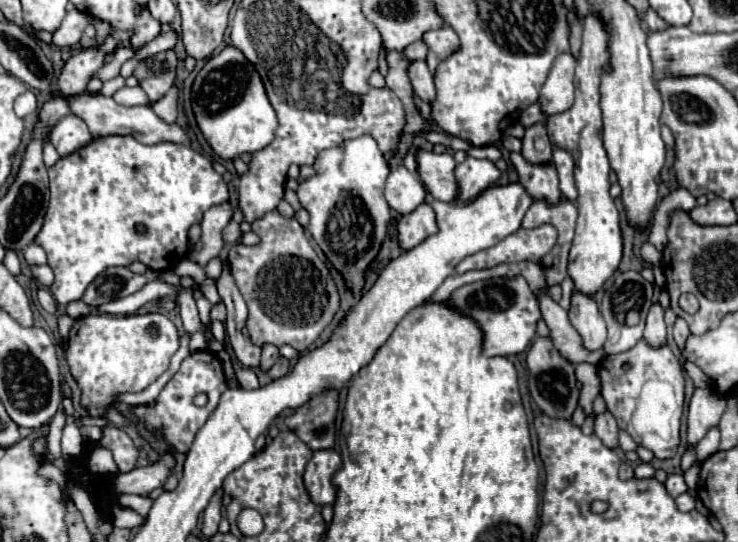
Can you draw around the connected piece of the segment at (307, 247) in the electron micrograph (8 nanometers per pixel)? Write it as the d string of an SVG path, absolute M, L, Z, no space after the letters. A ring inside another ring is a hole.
M270 211L262 219L252 223L252 229L260 235L260 243L246 247L242 243L232 245L228 253L230 269L236 279L236 285L248 305L250 317L246 323L246 329L250 333L250 341L254 345L266 345L272 343L276 347L292 345L296 351L304 353L322 333L322 329L332 321L334 313L338 311L338 291L330 277L330 271L326 265L318 259L316 251L312 249L310 241L306 239L306 233L302 225L296 219L286 219L278 211Z

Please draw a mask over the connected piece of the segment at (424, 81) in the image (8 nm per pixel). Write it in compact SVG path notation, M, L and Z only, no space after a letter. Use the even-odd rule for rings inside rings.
M414 61L412 67L410 67L410 81L412 81L412 87L414 87L414 93L426 101L426 103L432 103L432 99L436 97L436 91L434 91L434 77L430 75L428 67L426 67L426 61Z

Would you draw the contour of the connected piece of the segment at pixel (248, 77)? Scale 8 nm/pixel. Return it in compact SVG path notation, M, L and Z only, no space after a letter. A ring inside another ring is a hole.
M226 45L218 55L210 57L192 85L192 111L206 141L222 159L234 159L242 153L264 149L278 127L276 113L266 97L260 73L248 63L240 49Z

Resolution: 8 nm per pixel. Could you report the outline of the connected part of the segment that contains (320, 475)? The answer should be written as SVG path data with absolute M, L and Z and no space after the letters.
M334 449L314 451L304 471L304 485L314 503L326 505L336 501L336 487L332 485L332 475L340 467L342 467L342 459Z

